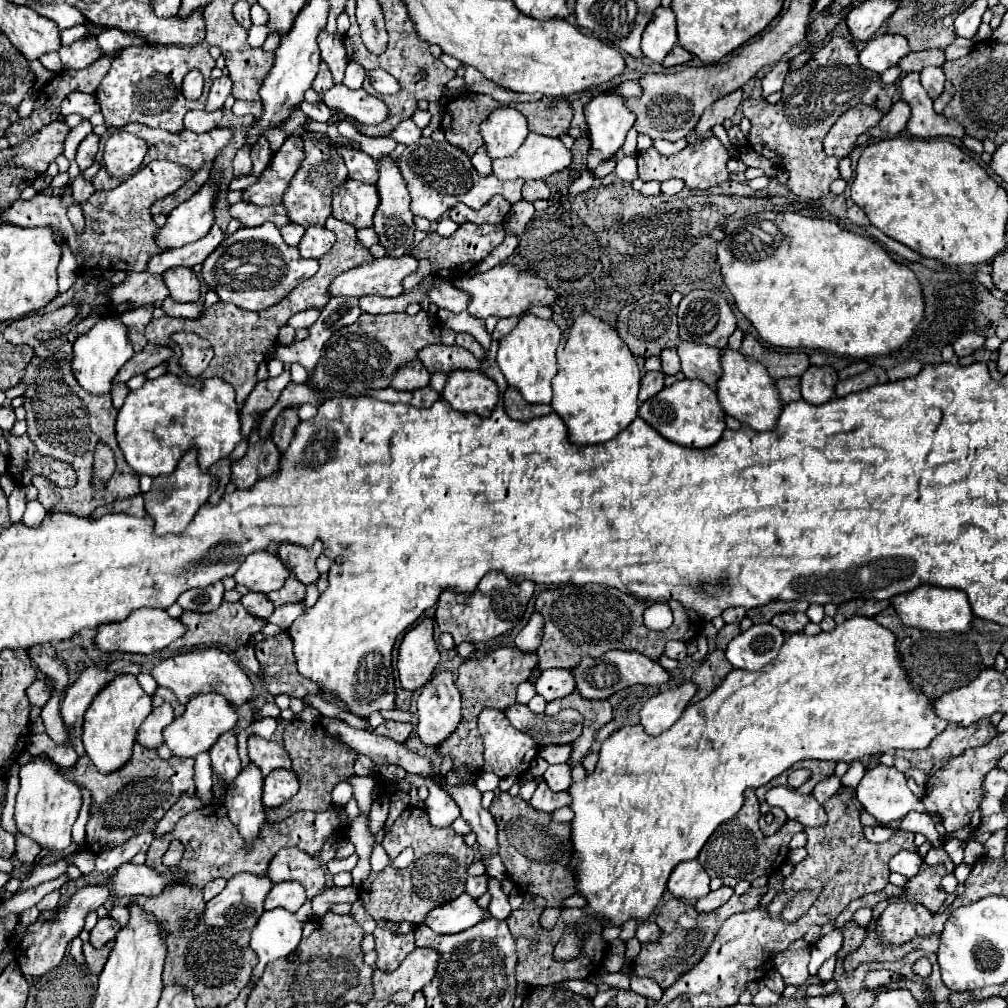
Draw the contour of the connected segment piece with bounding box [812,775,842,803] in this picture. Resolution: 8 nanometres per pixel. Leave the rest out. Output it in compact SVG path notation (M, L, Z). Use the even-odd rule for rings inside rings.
M832 775L832 777L826 777L826 779L822 779L822 781L818 781L818 785L814 787L814 797L820 801L820 803L826 803L838 789L840 789L840 779L836 777L836 775Z

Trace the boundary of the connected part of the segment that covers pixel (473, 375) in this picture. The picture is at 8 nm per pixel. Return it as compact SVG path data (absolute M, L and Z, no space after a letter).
M452 371L442 397L458 411L488 417L498 405L498 385L482 371Z

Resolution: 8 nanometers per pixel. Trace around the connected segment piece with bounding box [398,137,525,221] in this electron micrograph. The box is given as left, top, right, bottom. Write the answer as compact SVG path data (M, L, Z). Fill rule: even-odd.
M420 137L418 143L412 143L402 151L402 155L398 159L398 167L408 185L408 193L412 199L412 203L410 203L412 213L426 217L430 221L438 221L456 203L466 203L472 209L480 209L494 195L504 195L510 203L516 203L522 199L520 189L525 183L523 179L500 181L496 175L480 177L476 173L476 169L472 169L472 163L466 157L466 153L460 153L460 149L450 145L448 141L438 143L434 139ZM456 191L470 191L470 201L460 201L460 197L464 197L464 195L460 195Z

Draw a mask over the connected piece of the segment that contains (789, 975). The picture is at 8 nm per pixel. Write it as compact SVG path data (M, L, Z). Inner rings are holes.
M794 941L784 953L778 953L774 959L776 971L782 975L786 985L800 987L808 979L808 961L810 961L810 943Z

